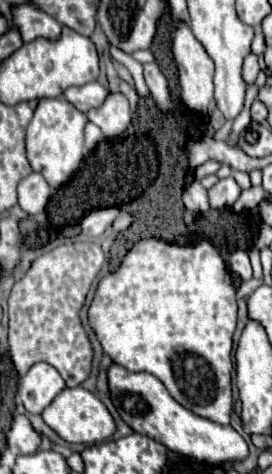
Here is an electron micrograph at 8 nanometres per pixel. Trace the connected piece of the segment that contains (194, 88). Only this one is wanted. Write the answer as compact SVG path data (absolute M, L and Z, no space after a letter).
M176 20L176 30L174 30L174 42L172 42L172 52L174 52L174 60L178 66L178 78L180 78L180 92L182 92L182 102L190 108L190 110L198 110L198 112L212 112L216 108L214 104L214 64L212 58L206 54L204 46L196 40L196 36L192 34L190 26L182 20Z

